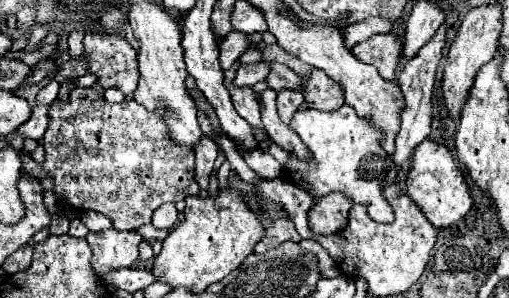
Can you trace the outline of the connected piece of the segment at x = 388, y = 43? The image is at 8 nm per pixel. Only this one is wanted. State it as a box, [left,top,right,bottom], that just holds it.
[350,33,402,81]

